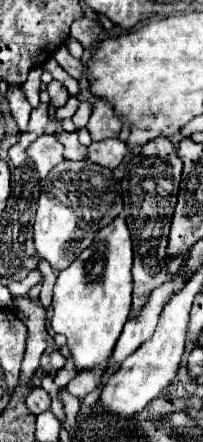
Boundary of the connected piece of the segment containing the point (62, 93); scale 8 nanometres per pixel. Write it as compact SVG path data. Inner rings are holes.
M50 81L46 91L50 93L52 105L66 105L66 101L68 101L68 91L66 91L66 87L64 87L60 81Z

